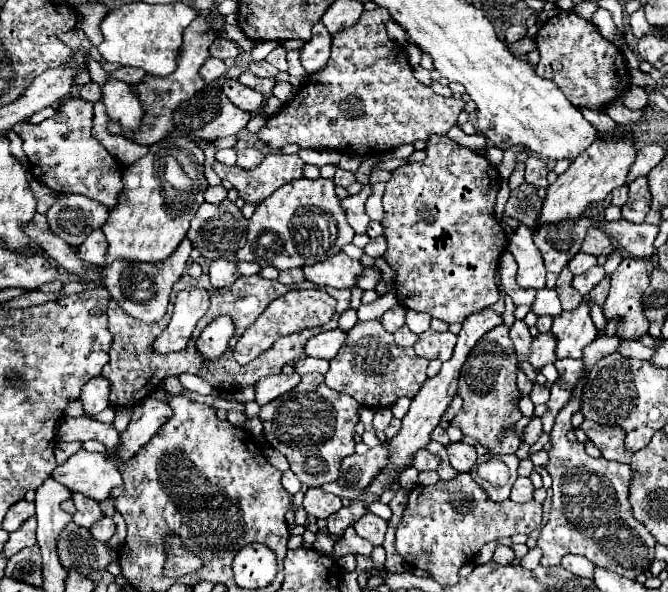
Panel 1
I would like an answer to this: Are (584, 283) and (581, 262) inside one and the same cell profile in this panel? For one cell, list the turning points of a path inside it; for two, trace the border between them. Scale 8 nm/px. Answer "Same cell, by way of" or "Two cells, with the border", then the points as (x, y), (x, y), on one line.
Two cells, with the border (575, 277), (579, 276), (580, 274), (583, 274), (584, 272), (587, 272), (588, 270), (590, 270), (590, 268), (596, 267), (598, 265)

